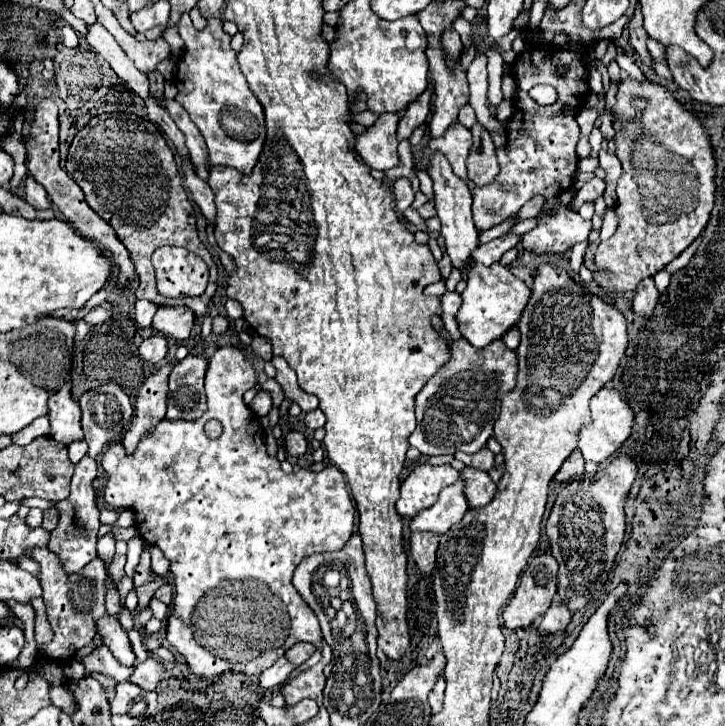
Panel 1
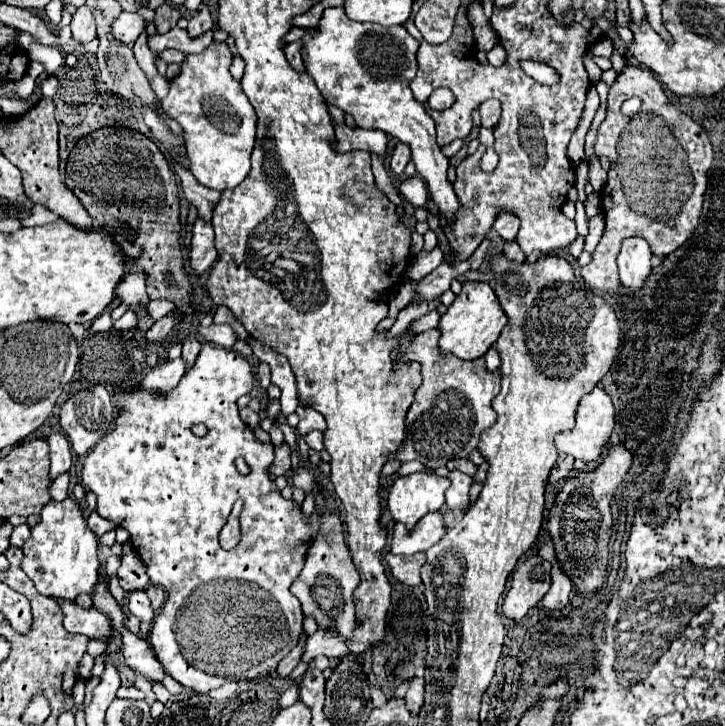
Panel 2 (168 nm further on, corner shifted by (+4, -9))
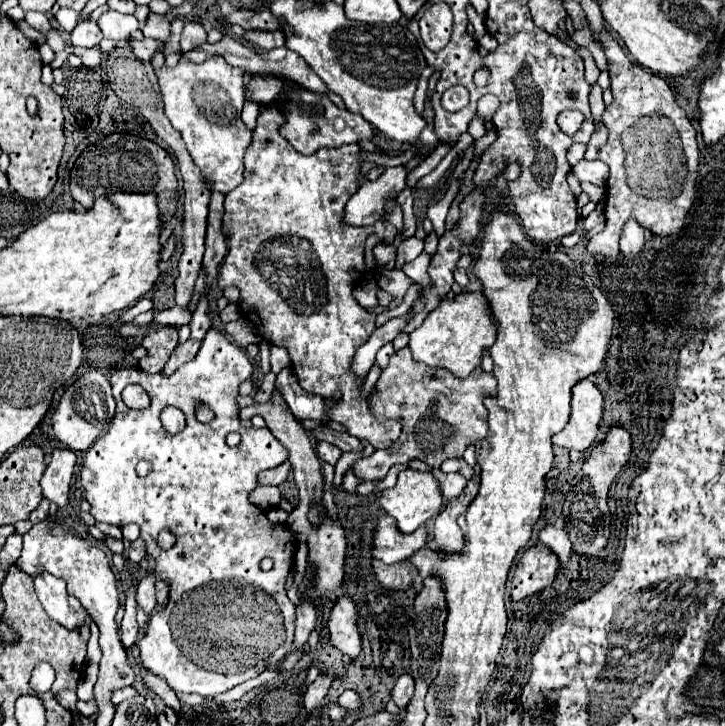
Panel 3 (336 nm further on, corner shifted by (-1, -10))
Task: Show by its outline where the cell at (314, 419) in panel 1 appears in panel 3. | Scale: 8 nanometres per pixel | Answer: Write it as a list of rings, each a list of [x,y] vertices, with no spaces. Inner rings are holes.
[[[320,441],[318,445],[316,445],[316,453],[318,453],[318,457],[322,459],[322,461],[328,461],[328,463],[336,463],[338,461],[338,457],[342,455],[342,451],[338,451],[338,447],[334,447],[334,445],[330,445],[330,443],[326,443],[326,441]]]

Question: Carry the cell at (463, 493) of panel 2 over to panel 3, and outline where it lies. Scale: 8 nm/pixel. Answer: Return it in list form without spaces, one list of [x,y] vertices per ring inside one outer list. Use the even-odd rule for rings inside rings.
[[[434,469],[432,475],[440,481],[440,489],[446,499],[456,499],[466,487],[466,479],[462,479],[458,473],[444,473],[442,469]]]

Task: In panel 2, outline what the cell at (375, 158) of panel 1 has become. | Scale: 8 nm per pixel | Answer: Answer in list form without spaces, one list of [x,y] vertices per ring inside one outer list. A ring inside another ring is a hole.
[[[333,122],[335,126],[335,150],[367,150],[379,156],[385,156],[387,136],[381,130],[349,128],[345,122]]]

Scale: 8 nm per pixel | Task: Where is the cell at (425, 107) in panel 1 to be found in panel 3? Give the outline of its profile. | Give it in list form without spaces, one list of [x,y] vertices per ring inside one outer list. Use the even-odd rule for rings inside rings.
[[[386,167],[386,171],[370,183],[364,183],[346,203],[344,223],[372,225],[382,217],[384,203],[406,187],[406,167]]]

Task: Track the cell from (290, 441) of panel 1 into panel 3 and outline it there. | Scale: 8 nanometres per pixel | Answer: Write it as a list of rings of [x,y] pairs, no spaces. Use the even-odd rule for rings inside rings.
[[[286,461],[286,463],[282,463],[282,465],[274,467],[274,469],[260,471],[260,475],[258,475],[258,483],[260,483],[260,485],[280,485],[282,481],[286,481],[290,469],[292,469],[292,467],[290,467],[290,463]]]

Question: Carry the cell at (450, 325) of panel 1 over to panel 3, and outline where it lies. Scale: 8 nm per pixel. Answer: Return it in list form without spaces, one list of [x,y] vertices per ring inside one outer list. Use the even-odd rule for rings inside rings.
[[[420,253],[412,263],[406,263],[406,265],[402,267],[402,271],[404,271],[406,275],[410,275],[416,283],[420,283],[422,289],[430,287],[430,275],[428,275],[430,259],[432,259],[432,255],[428,255],[428,253]]]

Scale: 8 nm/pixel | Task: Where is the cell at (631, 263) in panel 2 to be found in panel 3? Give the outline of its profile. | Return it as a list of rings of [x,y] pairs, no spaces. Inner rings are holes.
[[[628,221],[624,227],[624,233],[620,237],[620,251],[624,257],[634,259],[642,255],[642,247],[646,243],[646,231],[636,221]]]

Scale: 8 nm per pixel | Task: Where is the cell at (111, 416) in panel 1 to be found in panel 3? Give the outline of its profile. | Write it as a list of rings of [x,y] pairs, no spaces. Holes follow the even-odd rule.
[[[96,369],[78,377],[76,383],[66,387],[54,415],[52,415],[52,429],[54,435],[72,451],[86,451],[94,439],[104,435],[106,427],[114,417],[114,397],[108,383],[108,377]]]

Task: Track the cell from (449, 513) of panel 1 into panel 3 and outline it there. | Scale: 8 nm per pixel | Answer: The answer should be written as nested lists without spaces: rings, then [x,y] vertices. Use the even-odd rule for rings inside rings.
[[[382,515],[378,519],[372,555],[390,565],[410,559],[410,555],[414,555],[426,543],[428,543],[428,531],[424,525],[418,531],[404,535],[402,531],[398,531],[398,523],[394,523],[390,515]]]

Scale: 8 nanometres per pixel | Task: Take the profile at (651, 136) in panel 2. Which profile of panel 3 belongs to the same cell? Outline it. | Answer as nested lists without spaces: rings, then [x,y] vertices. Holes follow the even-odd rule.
[[[594,35],[594,39],[606,49],[614,103],[604,111],[602,121],[608,129],[608,141],[598,151],[598,159],[610,167],[604,205],[606,229],[596,233],[586,249],[590,255],[618,259],[618,241],[628,219],[636,219],[652,235],[662,237],[674,235],[684,227],[696,197],[700,149],[696,131],[686,113],[676,105],[668,83],[626,57],[610,35]]]

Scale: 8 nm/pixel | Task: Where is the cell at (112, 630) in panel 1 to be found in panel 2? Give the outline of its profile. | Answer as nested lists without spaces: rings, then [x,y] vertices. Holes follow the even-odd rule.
[[[53,598],[61,612],[63,612],[63,626],[67,632],[73,634],[83,634],[87,638],[111,638],[111,626],[109,618],[101,614],[95,608],[83,608],[75,604],[73,600],[63,600],[63,598]]]

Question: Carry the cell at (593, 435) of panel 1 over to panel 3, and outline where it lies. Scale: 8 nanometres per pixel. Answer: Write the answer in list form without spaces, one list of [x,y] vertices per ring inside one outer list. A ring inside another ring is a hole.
[[[584,379],[572,391],[570,421],[560,433],[552,437],[552,443],[580,453],[588,451],[596,441],[596,433],[602,423],[602,413],[604,413],[602,391],[594,381]]]

